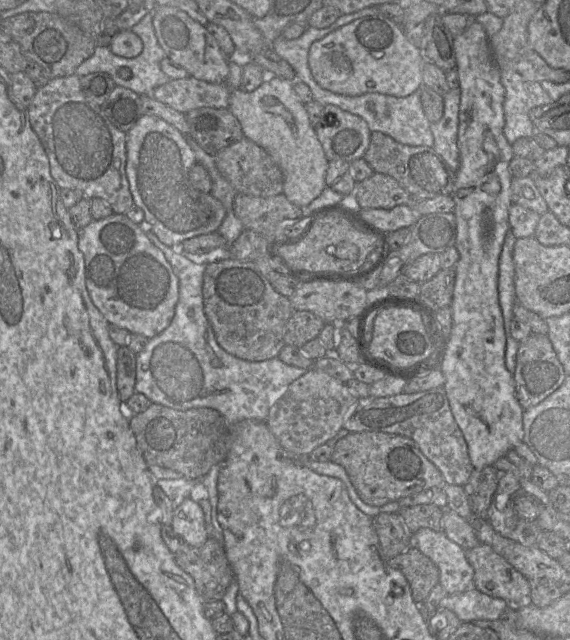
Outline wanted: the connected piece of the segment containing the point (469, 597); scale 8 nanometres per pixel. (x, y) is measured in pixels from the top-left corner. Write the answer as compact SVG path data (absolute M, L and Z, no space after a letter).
M471 587L462 593L447 595L440 601L440 606L453 611L464 623L476 620L498 620L511 604Z

